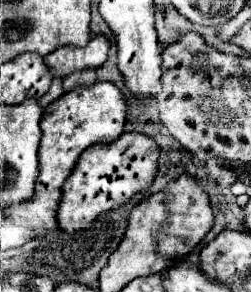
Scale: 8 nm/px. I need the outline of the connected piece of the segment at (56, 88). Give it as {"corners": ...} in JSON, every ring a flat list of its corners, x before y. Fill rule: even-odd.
{"corners":[[54,78,52,80,51,87,47,94,42,96,38,101,40,102,40,105,42,108,46,108,50,102,53,102,54,100,58,99,63,94,63,78]]}

